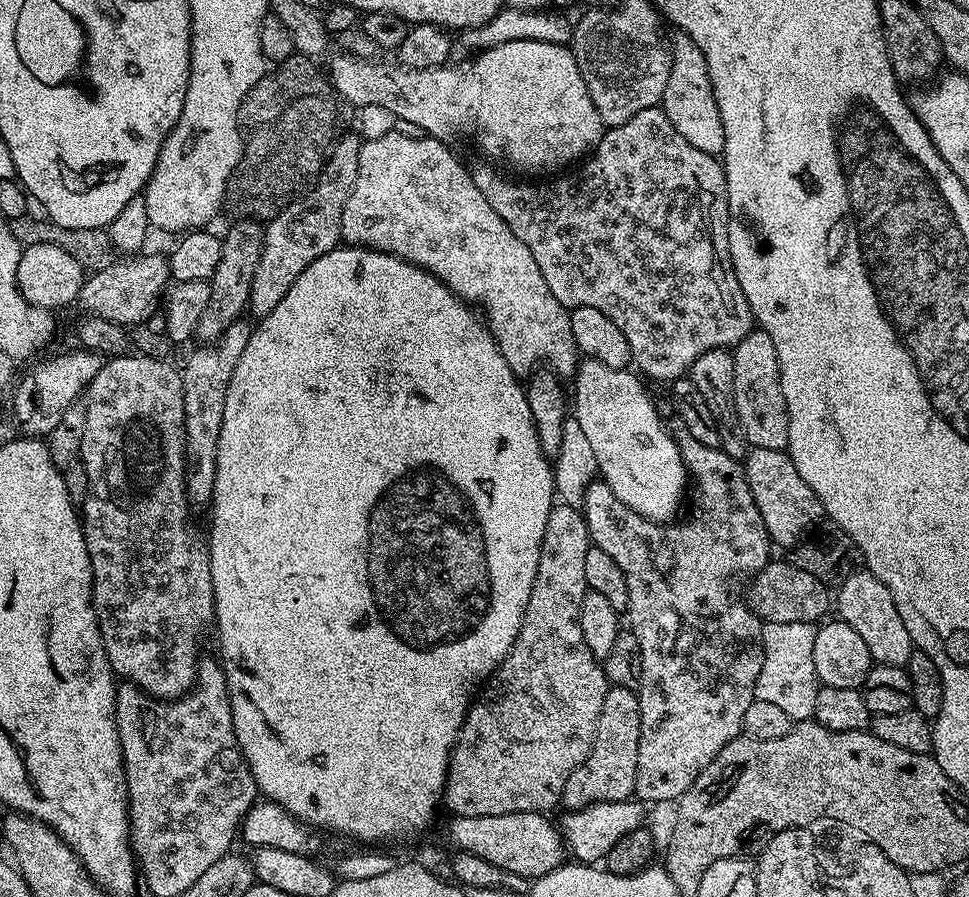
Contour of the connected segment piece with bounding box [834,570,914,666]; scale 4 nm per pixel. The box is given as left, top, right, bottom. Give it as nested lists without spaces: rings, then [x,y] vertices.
[[[853,570],[843,584],[839,585],[837,594],[834,596],[834,608],[838,611],[839,619],[846,622],[866,642],[866,650],[870,650],[873,661],[878,664],[889,664],[890,666],[907,665],[914,651],[914,645],[910,634],[906,634],[906,625],[902,623],[902,618],[898,618],[898,606],[878,582],[878,578],[873,572],[867,570]]]

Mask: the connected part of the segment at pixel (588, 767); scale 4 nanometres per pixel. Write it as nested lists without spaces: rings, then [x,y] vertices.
[[[609,687],[602,714],[598,714],[596,737],[590,754],[566,778],[562,804],[565,809],[585,808],[598,802],[629,799],[636,791],[638,738],[640,737],[640,698],[633,689]]]

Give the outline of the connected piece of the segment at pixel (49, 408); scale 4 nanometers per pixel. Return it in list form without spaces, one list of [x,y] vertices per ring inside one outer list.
[[[80,350],[80,351],[84,351],[84,352],[64,352],[61,354],[61,356],[52,356],[49,358],[49,360],[44,360],[41,362],[41,364],[36,364],[33,366],[32,369],[29,370],[28,373],[25,374],[24,377],[21,378],[20,380],[20,385],[19,384],[19,380],[18,383],[15,385],[16,388],[16,393],[15,392],[15,388],[14,391],[11,393],[12,396],[12,412],[14,415],[16,415],[16,420],[15,423],[18,425],[19,428],[19,424],[20,423],[20,428],[22,431],[21,433],[27,434],[29,437],[32,438],[47,438],[48,435],[50,434],[50,430],[54,430],[54,426],[58,426],[58,422],[60,421],[60,419],[62,419],[62,414],[66,414],[66,410],[69,408],[69,406],[71,406],[74,403],[77,403],[78,397],[76,396],[81,393],[83,393],[85,391],[85,389],[87,389],[88,383],[92,381],[92,379],[94,378],[94,374],[98,374],[98,370],[102,370],[102,366],[104,365],[105,362],[105,357],[103,355],[101,355],[101,353],[99,351],[96,350]]]

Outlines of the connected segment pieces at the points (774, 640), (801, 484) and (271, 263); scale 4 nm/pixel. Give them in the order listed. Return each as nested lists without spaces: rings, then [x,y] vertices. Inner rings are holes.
[[[770,622],[762,630],[762,674],[758,674],[756,699],[778,706],[794,722],[813,719],[814,702],[822,687],[814,670],[814,638],[816,624],[806,622]]]
[[[752,448],[748,455],[744,457],[742,463],[746,474],[746,482],[750,486],[750,494],[762,514],[762,522],[766,522],[768,539],[772,541],[777,549],[791,550],[795,548],[797,544],[805,539],[806,533],[804,531],[816,519],[821,519],[824,510],[822,502],[816,497],[814,490],[810,490],[810,486],[806,486],[802,474],[798,474],[798,466],[794,466],[794,462],[788,456],[787,451],[779,452],[778,450]]]
[[[345,134],[340,137],[340,141],[332,147],[332,153],[328,156],[320,175],[316,177],[311,188],[304,193],[300,199],[295,200],[290,206],[283,208],[277,216],[267,221],[264,229],[264,245],[262,254],[258,258],[258,270],[254,270],[254,282],[250,282],[250,298],[248,299],[247,311],[253,312],[256,318],[263,318],[286,298],[286,290],[294,286],[298,274],[310,266],[322,254],[326,254],[331,248],[337,247],[341,243],[340,227],[342,226],[342,210],[350,198],[350,190],[354,190],[354,182],[358,178],[358,154],[362,143],[359,135]]]

